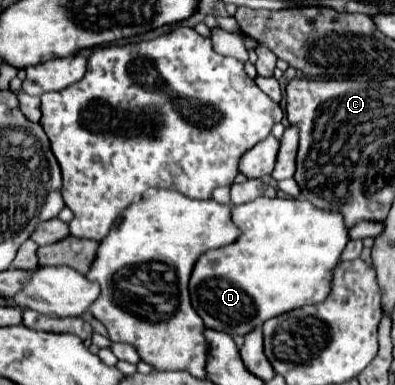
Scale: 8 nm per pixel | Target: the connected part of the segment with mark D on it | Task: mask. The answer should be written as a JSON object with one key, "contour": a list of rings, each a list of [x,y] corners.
{"contour":[[[257,198],[233,208],[233,222],[241,228],[241,236],[223,248],[215,248],[199,256],[195,262],[189,292],[195,312],[207,328],[245,336],[253,328],[263,326],[271,316],[285,314],[305,304],[319,304],[331,294],[333,270],[341,262],[341,250],[349,242],[347,226],[339,212],[313,208],[309,200],[295,198]]]}

